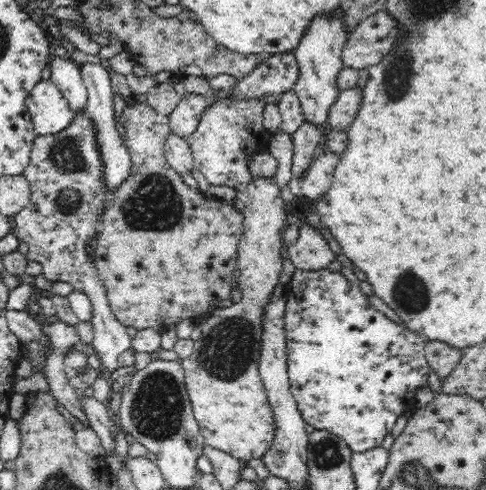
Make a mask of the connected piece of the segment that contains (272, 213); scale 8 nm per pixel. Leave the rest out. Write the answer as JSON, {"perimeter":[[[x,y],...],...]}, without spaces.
{"perimeter":[[[253,176],[251,181],[248,182],[247,189],[243,193],[244,208],[243,212],[243,232],[241,235],[241,240],[238,248],[238,259],[237,259],[237,270],[240,272],[240,277],[236,280],[239,287],[242,289],[244,294],[243,300],[239,304],[233,304],[232,307],[223,308],[222,310],[212,310],[206,315],[204,321],[199,326],[202,330],[201,336],[194,341],[194,351],[190,357],[180,360],[180,364],[184,370],[185,387],[191,402],[193,409],[193,414],[197,419],[198,425],[200,426],[200,433],[204,436],[206,440],[206,445],[214,447],[214,449],[220,449],[220,451],[226,451],[240,460],[252,461],[254,459],[261,459],[265,451],[270,449],[271,443],[273,442],[273,437],[275,434],[275,417],[273,414],[273,409],[269,404],[269,398],[263,385],[261,375],[259,374],[259,355],[261,348],[261,335],[262,335],[262,318],[264,316],[264,307],[266,307],[267,301],[269,300],[269,295],[274,293],[274,287],[279,283],[280,273],[283,271],[283,258],[282,255],[282,243],[283,243],[283,233],[286,229],[286,217],[288,213],[286,212],[286,203],[282,199],[282,191],[280,190],[280,184],[276,182],[273,176]]]}

